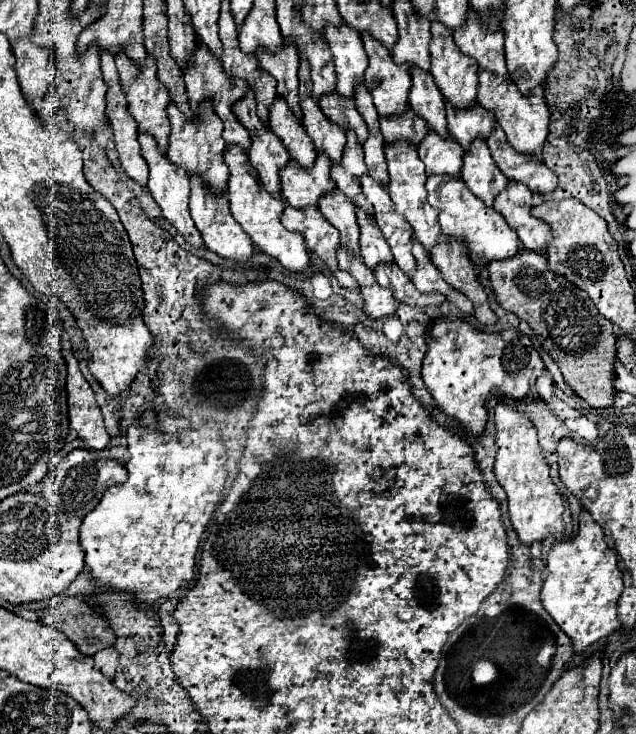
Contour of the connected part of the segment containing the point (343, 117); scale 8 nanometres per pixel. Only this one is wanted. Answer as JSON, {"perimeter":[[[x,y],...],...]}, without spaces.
{"perimeter":[[[338,93],[334,95],[328,95],[328,97],[322,97],[322,101],[318,103],[322,113],[334,123],[338,125],[340,129],[348,131],[352,129],[360,141],[360,145],[364,145],[364,141],[368,139],[368,129],[366,129],[366,123],[364,119],[360,117],[360,113],[356,111],[354,103],[352,101],[344,101],[342,97],[338,97]]]}

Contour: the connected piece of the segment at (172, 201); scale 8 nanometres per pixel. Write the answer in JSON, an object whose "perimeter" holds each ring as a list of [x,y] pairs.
{"perimeter":[[[140,133],[138,137],[140,141],[140,147],[142,147],[142,157],[146,159],[148,167],[150,167],[150,179],[148,179],[148,189],[154,197],[154,201],[160,205],[162,209],[162,217],[174,225],[178,229],[178,233],[186,239],[186,243],[194,245],[194,247],[204,247],[204,241],[188,213],[188,205],[190,205],[190,183],[188,183],[188,177],[184,175],[184,171],[176,165],[172,165],[166,155],[162,155],[158,149],[156,149],[156,141],[152,137],[148,137],[146,133]]]}

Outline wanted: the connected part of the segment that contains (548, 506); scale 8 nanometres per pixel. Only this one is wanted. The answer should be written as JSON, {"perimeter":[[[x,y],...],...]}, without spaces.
{"perimeter":[[[500,403],[496,407],[496,465],[494,475],[508,495],[508,513],[518,539],[524,545],[546,541],[550,537],[568,537],[572,533],[570,509],[550,479],[550,467],[544,461],[536,439],[536,429],[530,419]]]}

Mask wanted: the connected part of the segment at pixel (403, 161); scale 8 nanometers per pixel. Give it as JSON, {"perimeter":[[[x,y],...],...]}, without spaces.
{"perimeter":[[[398,141],[396,145],[386,145],[386,161],[388,161],[388,173],[390,173],[390,183],[388,183],[388,193],[392,197],[392,203],[396,205],[396,211],[408,221],[408,225],[414,231],[414,237],[426,247],[432,249],[438,243],[440,235],[440,225],[436,221],[436,211],[428,205],[428,193],[426,193],[426,173],[424,173],[424,163],[418,157],[418,151],[410,147],[406,141]]]}

